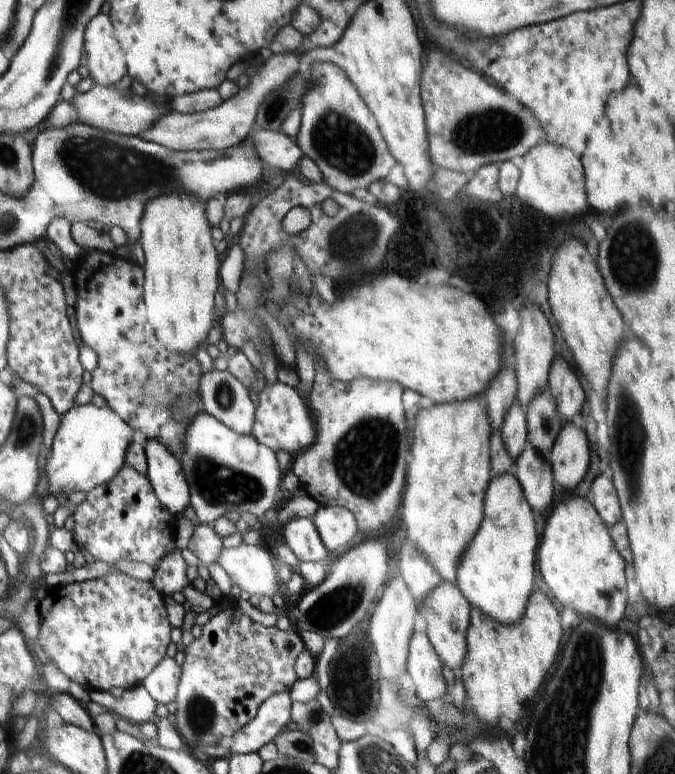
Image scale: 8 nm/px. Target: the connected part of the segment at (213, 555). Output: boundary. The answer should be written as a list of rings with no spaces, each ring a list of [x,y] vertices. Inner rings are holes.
[[[192,520],[194,530],[188,540],[187,547],[198,557],[200,564],[207,566],[218,563],[218,555],[222,541],[218,533],[209,524]]]

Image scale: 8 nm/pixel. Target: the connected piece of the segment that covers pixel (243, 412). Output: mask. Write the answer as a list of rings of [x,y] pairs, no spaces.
[[[212,369],[202,374],[202,410],[234,432],[252,432],[256,407],[248,389],[227,370]]]

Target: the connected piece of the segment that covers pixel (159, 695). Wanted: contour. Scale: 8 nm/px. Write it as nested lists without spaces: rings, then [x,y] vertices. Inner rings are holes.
[[[174,657],[164,658],[160,664],[143,680],[143,685],[157,704],[170,704],[178,694],[180,666]]]

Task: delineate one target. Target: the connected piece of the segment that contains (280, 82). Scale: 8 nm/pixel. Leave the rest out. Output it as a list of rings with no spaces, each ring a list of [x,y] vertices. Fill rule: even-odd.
[[[304,42],[300,49],[294,49],[287,53],[274,53],[271,57],[266,56],[259,69],[249,78],[248,84],[228,100],[223,101],[217,107],[201,113],[183,115],[180,113],[168,113],[160,117],[153,127],[140,137],[156,144],[164,145],[173,151],[225,151],[229,148],[242,145],[248,138],[250,129],[254,126],[258,107],[264,102],[267,94],[275,89],[284,87],[293,77],[299,73],[301,55],[303,54]]]

